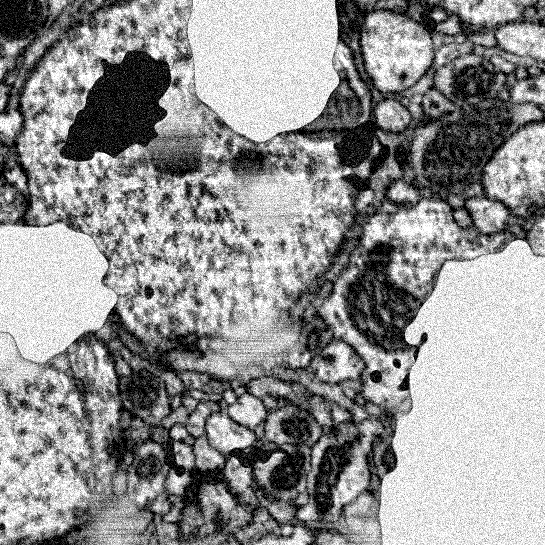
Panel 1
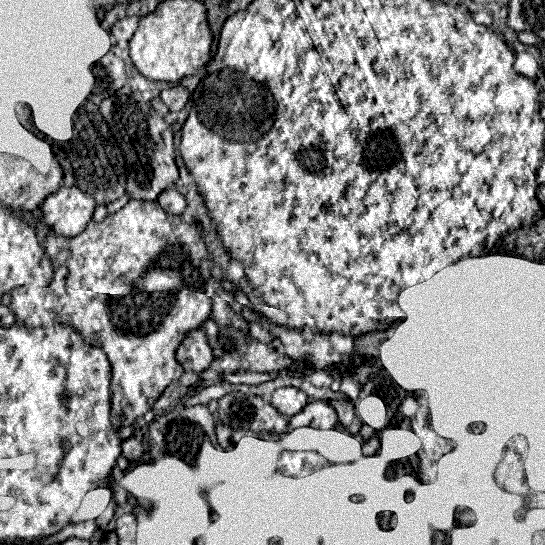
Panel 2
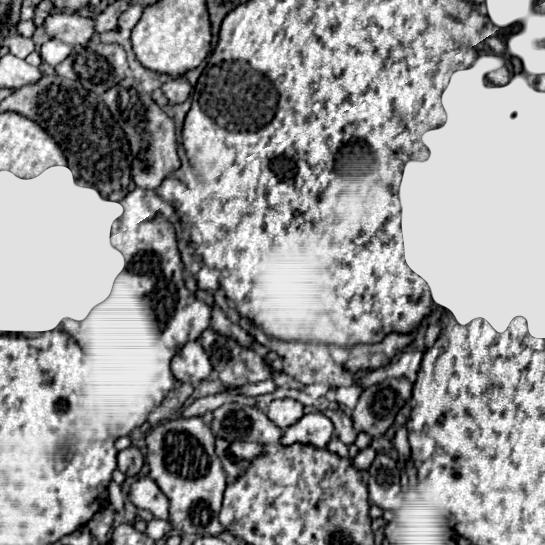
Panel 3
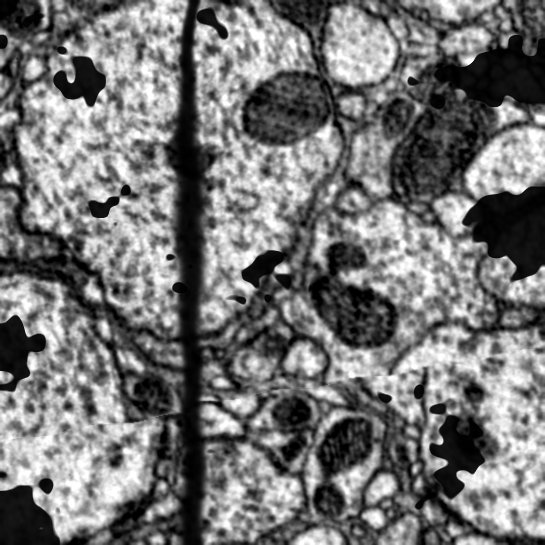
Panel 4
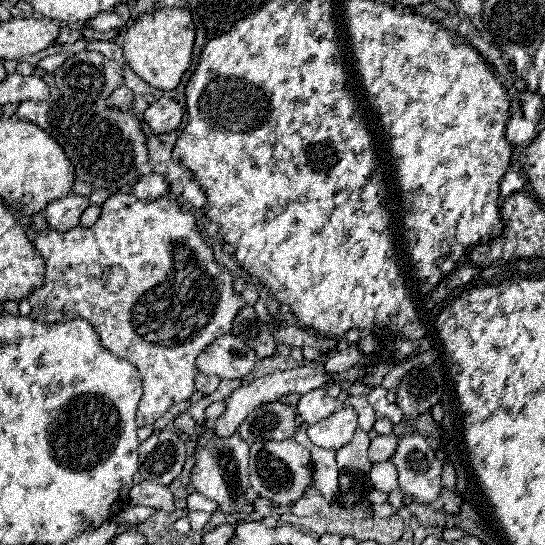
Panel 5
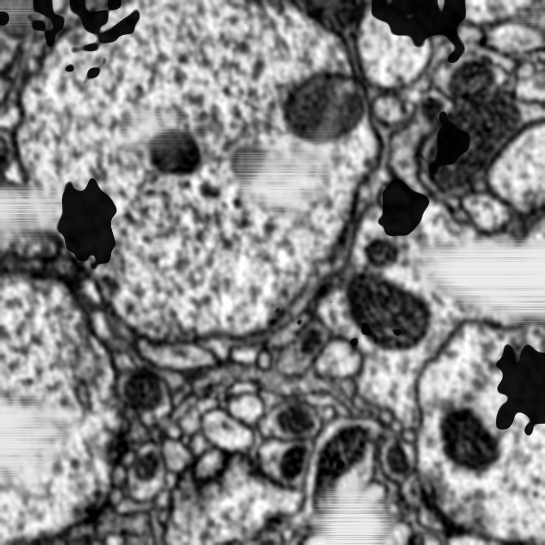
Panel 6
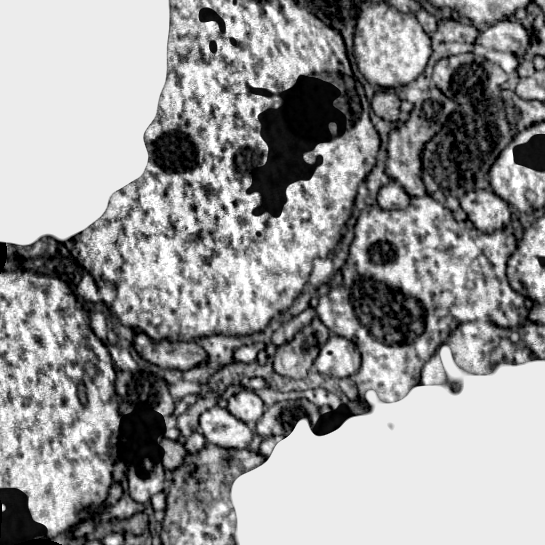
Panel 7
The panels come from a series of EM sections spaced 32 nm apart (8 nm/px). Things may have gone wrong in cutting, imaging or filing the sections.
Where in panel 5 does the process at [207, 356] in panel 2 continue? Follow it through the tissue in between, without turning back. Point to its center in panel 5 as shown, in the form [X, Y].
[225, 356]

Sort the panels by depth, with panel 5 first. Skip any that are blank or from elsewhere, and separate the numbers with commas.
5, 1, 6, 7, 4, 3, 2

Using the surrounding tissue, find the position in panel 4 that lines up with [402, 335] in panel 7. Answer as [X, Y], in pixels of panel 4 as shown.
[371, 338]

